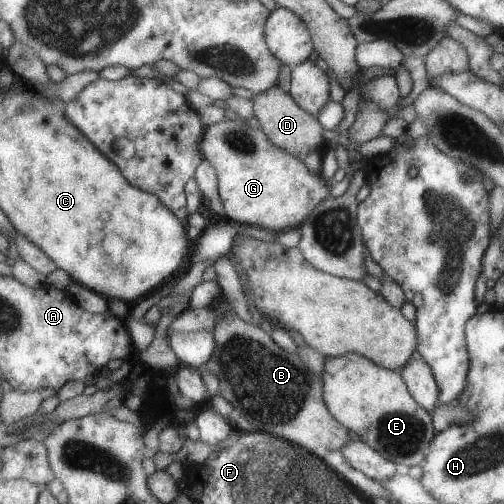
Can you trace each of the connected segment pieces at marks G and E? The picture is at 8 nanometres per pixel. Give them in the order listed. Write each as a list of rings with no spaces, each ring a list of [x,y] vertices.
[[[227,116],[220,122],[207,126],[200,150],[203,158],[215,170],[217,191],[223,204],[222,211],[233,222],[262,226],[277,233],[289,231],[299,228],[318,203],[330,196],[331,185],[326,183],[320,172],[310,172],[303,160],[274,146],[262,129],[250,127],[243,119]]]
[[[358,353],[326,357],[324,362],[324,400],[330,414],[350,432],[355,432],[370,445],[382,458],[399,464],[403,470],[422,465],[435,436],[431,413],[422,408],[410,394],[406,381],[399,371],[393,371],[374,364],[369,358]]]

